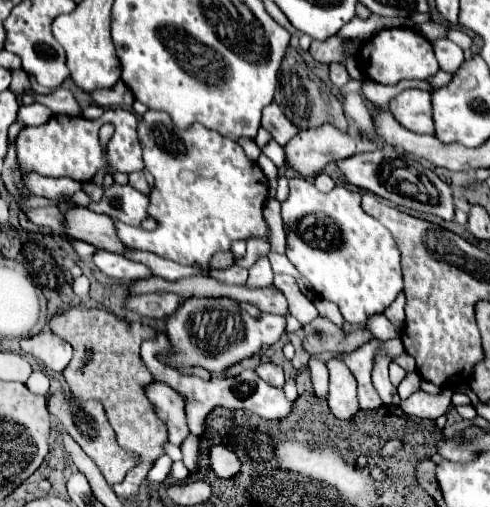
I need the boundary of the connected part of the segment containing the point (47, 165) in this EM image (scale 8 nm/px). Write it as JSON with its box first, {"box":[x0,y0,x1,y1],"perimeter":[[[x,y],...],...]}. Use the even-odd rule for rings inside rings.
{"box":[16,107,142,183],"perimeter":[[[110,107],[104,115],[96,121],[88,121],[84,117],[70,117],[70,115],[54,115],[44,125],[38,127],[22,127],[16,137],[16,157],[18,157],[18,171],[22,175],[38,173],[42,177],[68,177],[78,183],[88,183],[94,175],[102,169],[108,173],[132,173],[142,171],[142,149],[136,137],[136,115],[122,107]],[[104,123],[114,125],[114,135],[110,137],[106,151],[102,149],[98,131]],[[116,143],[124,143],[124,147],[116,147]]]}

